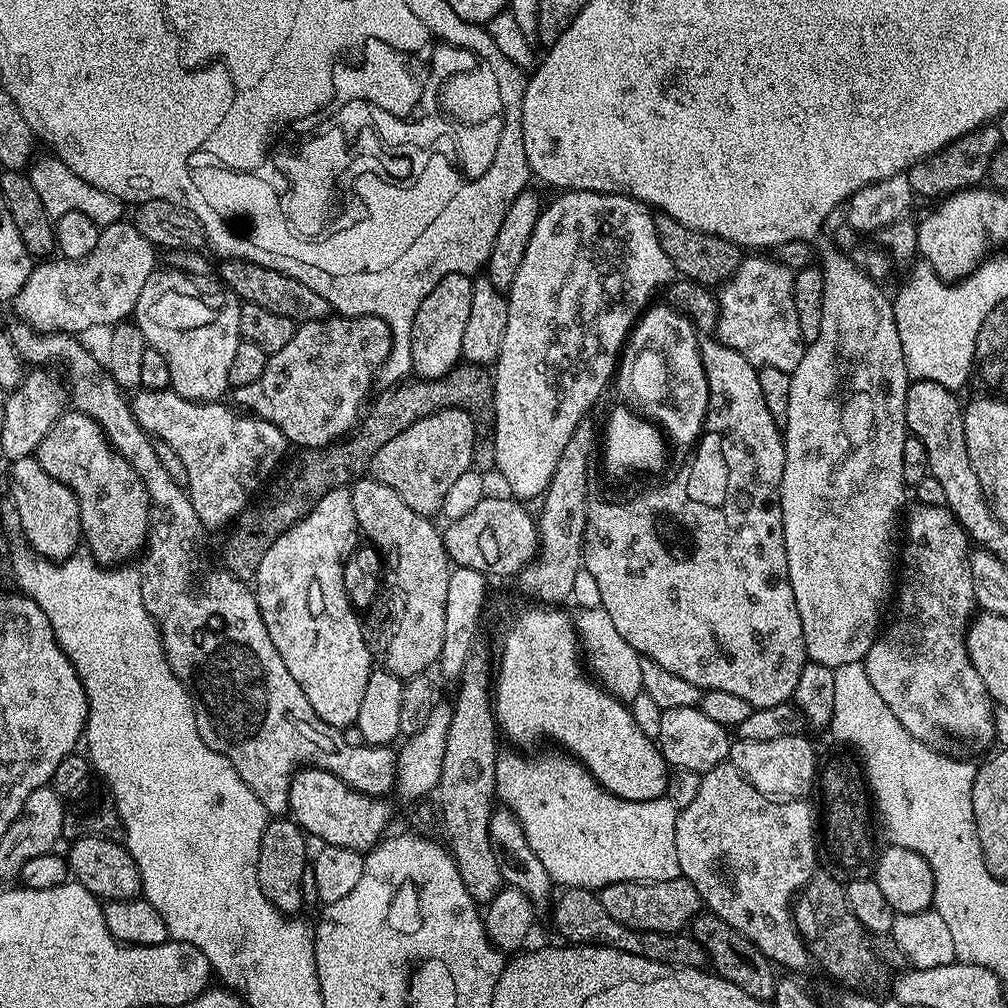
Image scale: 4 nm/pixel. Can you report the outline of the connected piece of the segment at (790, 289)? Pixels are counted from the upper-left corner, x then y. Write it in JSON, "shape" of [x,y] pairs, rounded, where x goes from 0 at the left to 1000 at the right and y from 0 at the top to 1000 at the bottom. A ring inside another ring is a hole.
{"shape":[[[746,252],[743,256],[735,257],[732,268],[723,278],[718,279],[712,290],[714,299],[714,311],[710,320],[709,336],[716,338],[720,343],[732,347],[736,355],[740,355],[745,361],[749,361],[751,366],[767,365],[777,369],[786,370],[796,359],[798,346],[800,344],[794,336],[792,327],[792,308],[788,304],[788,280],[790,275],[785,266],[776,262],[774,258],[765,256],[761,258],[761,253]]]}

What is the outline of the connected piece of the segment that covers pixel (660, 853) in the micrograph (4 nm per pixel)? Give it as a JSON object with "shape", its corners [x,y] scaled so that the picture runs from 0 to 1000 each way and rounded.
{"shape":[[[563,748],[556,750],[536,750],[533,754],[519,754],[516,750],[497,749],[493,756],[492,787],[495,797],[507,804],[518,817],[518,823],[526,835],[526,843],[534,847],[534,855],[542,859],[542,867],[546,867],[549,878],[564,881],[581,881],[594,883],[609,875],[621,875],[622,873],[670,873],[675,869],[673,859],[673,843],[671,842],[671,812],[673,803],[662,792],[653,794],[618,794],[609,787],[603,786],[593,775],[583,767],[578,758],[572,756]]]}

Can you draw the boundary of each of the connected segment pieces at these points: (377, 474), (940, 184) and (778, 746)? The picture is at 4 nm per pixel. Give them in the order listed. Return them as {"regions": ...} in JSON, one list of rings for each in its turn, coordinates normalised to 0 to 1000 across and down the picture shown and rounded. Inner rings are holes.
{"regions":[[[[438,405],[411,419],[411,423],[403,423],[395,435],[387,435],[387,438],[371,450],[367,472],[387,482],[387,486],[407,502],[407,506],[429,514],[437,508],[450,477],[469,463],[473,448],[472,421],[466,411],[457,405]]],[[[987,122],[978,123],[975,127],[966,128],[962,133],[951,135],[946,141],[939,143],[934,151],[929,151],[918,159],[912,159],[901,168],[899,174],[906,191],[910,195],[936,196],[944,194],[955,187],[975,184],[980,174],[982,161],[993,145],[992,128]]],[[[801,729],[777,730],[764,732],[764,736],[744,736],[733,732],[726,734],[722,745],[722,754],[734,765],[757,790],[793,794],[801,791],[801,786],[807,785],[812,774],[812,754]]]]}

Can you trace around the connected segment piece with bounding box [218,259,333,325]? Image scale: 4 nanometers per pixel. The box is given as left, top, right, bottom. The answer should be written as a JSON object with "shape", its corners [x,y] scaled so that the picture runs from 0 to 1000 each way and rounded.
{"shape":[[[223,257],[216,271],[216,277],[225,289],[230,290],[239,300],[260,304],[271,312],[280,312],[293,317],[295,322],[313,317],[321,317],[330,309],[327,300],[319,296],[319,292],[308,288],[304,280],[296,280],[296,276],[288,276],[282,270],[260,264],[247,258]]]}

